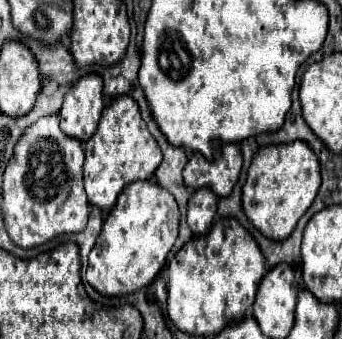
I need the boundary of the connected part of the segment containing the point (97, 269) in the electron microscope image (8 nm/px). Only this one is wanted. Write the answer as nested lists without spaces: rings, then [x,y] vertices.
[[[137,180],[125,186],[109,212],[101,234],[89,254],[87,282],[103,296],[133,294],[153,282],[163,268],[179,232],[179,208],[171,192],[153,180]]]

